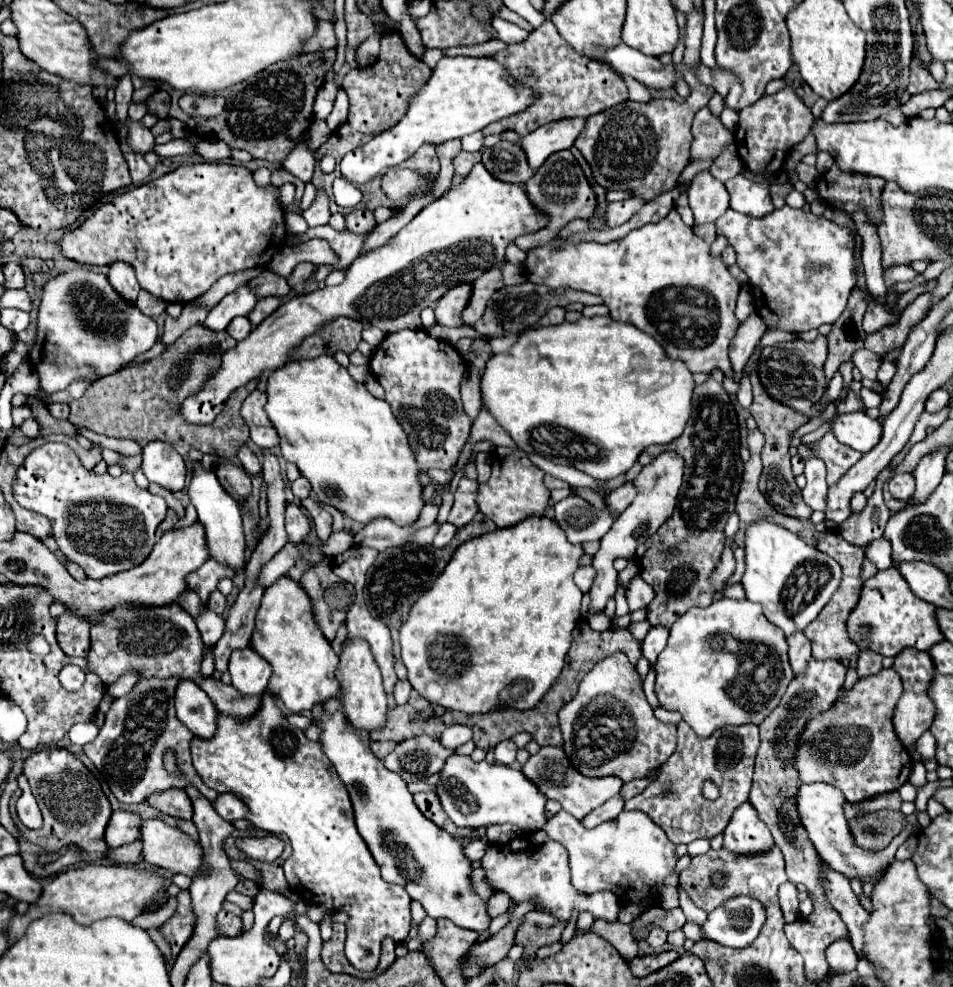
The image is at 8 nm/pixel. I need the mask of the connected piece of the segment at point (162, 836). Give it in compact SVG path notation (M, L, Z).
M157 818L143 822L141 840L143 858L151 866L169 870L171 874L185 874L189 878L195 878L205 870L203 848L181 830L167 826Z

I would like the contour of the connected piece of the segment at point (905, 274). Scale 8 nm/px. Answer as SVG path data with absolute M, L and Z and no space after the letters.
M905 265L892 266L889 270L884 271L884 280L887 286L887 292L882 297L873 298L876 302L884 302L890 289L899 282L910 282L913 281L919 274L911 267Z

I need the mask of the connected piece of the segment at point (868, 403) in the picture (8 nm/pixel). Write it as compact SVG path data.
M863 387L860 392L861 400L863 400L863 404L865 406L865 409L869 408L877 408L879 407L882 397L881 395L872 392L871 390Z

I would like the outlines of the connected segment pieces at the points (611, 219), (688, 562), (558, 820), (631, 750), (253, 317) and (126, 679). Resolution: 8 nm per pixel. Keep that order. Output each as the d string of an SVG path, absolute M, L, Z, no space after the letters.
M635 198L635 204L633 200L621 200L611 202L607 208L605 208L605 214L603 214L603 222L609 226L609 228L615 228L615 226L621 226L625 224L635 212L639 212L643 208L643 200Z
M713 370L709 380L701 386L695 388L693 396L693 416L687 422L687 428L683 436L667 446L651 446L643 454L661 454L661 452L675 452L683 458L685 462L685 474L683 474L683 486L679 490L677 498L677 508L673 516L651 536L647 542L643 542L637 548L637 564L641 566L639 576L653 586L655 590L655 600L649 604L649 614L647 620L657 626L663 624L667 628L673 626L673 622L687 612L693 606L709 606L713 600L715 590L709 584L709 574L717 566L717 558L723 552L725 546L725 534L723 528L727 524L729 514L735 510L735 496L739 492L739 480L743 474L743 462L739 458L739 424L737 424L737 414L733 410L733 404L723 388L723 372Z
M561 810L545 822L543 832L567 848L571 884L585 894L611 890L613 886L621 902L653 904L665 876L669 876L677 864L675 844L671 844L665 832L639 810L621 810L615 820L605 822L593 830L583 828L579 820Z
M615 652L593 666L581 680L575 700L559 710L559 724L565 738L563 750L571 764L591 778L619 776L623 782L647 778L677 748L677 728L653 716L643 694L643 682L623 652Z
M273 296L261 298L261 300L255 304L255 308L247 314L249 322L251 322L253 326L259 326L269 314L273 314L273 312L279 308L279 304L281 304L281 300L279 300L279 298L273 298Z
M123 674L117 682L113 682L111 686L107 686L107 694L113 696L113 698L119 698L119 696L125 696L127 692L131 692L131 688L139 682L139 676L137 674Z

